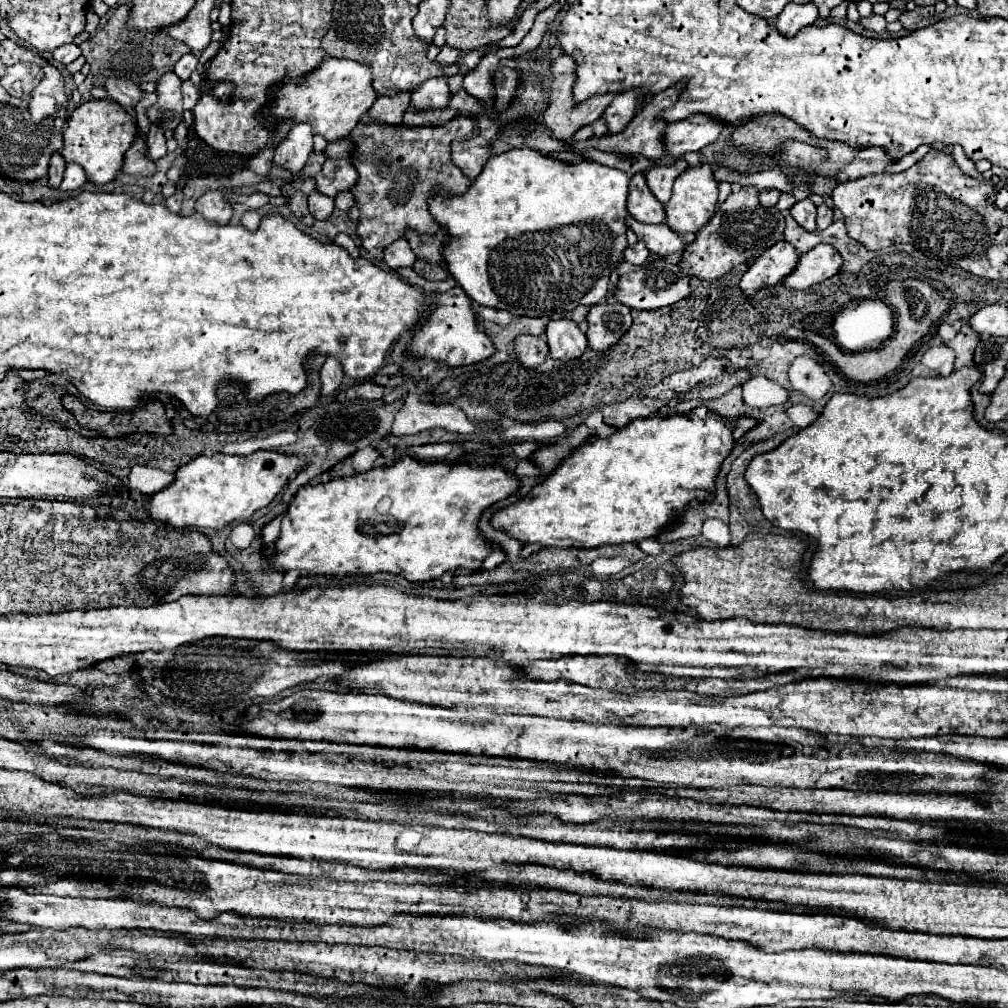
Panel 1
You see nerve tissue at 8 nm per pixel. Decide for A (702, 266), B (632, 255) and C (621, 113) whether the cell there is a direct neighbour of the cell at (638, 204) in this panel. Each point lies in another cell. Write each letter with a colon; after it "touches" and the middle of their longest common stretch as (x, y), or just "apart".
A: apart
B: apart
C: apart

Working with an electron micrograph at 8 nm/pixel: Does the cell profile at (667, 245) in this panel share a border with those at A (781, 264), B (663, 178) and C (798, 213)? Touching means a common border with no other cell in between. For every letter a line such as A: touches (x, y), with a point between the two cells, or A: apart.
A: apart
B: apart
C: apart

